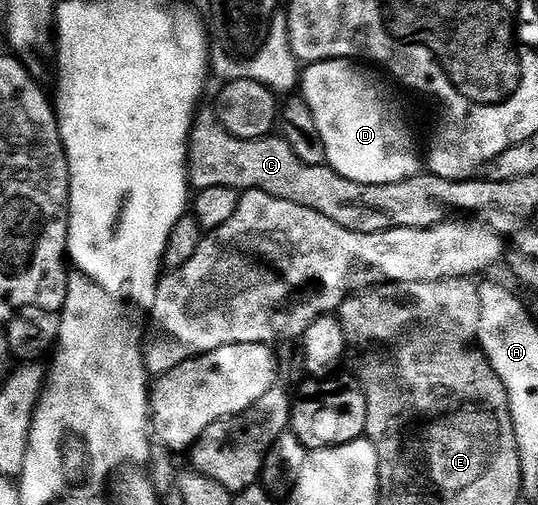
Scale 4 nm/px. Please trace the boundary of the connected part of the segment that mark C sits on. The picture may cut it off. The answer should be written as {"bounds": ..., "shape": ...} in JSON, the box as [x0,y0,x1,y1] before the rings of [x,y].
{"bounds":[188,107,388,226],"shape":[[[210,107],[201,108],[193,120],[188,143],[188,178],[189,184],[198,191],[210,187],[228,187],[237,191],[258,190],[270,193],[280,200],[294,201],[295,204],[314,209],[315,212],[330,217],[342,226],[346,219],[376,219],[376,215],[384,215],[384,199],[380,199],[380,195],[388,191],[388,185],[372,185],[372,191],[376,191],[376,195],[372,195],[372,199],[360,199],[360,195],[368,195],[368,185],[365,183],[350,181],[327,164],[306,165],[305,162],[298,160],[283,136],[269,135],[254,140],[238,138],[224,128],[215,110]]]}

